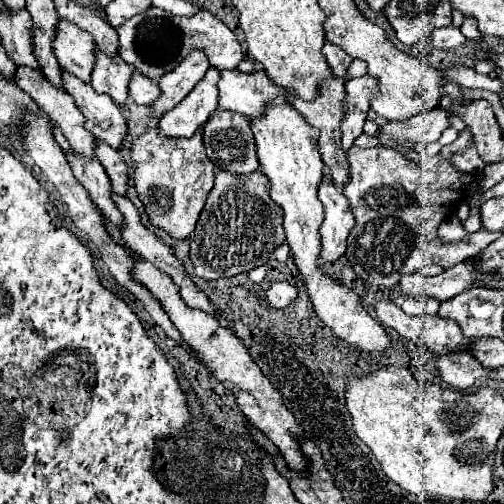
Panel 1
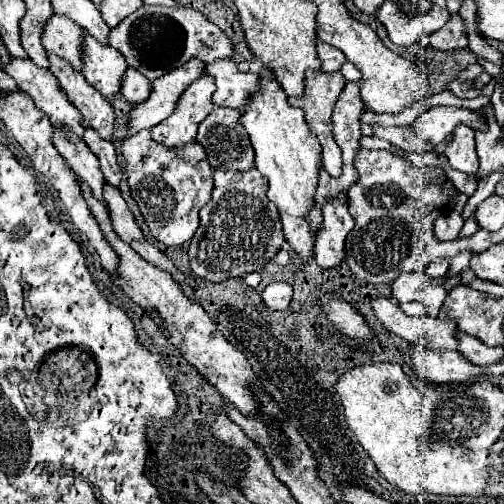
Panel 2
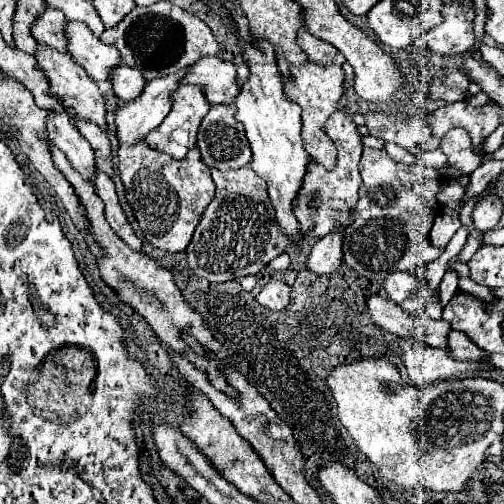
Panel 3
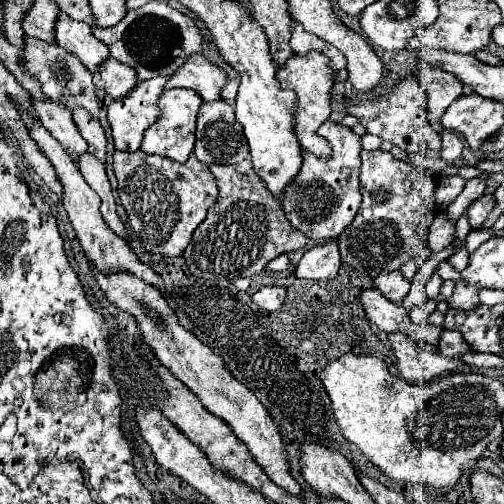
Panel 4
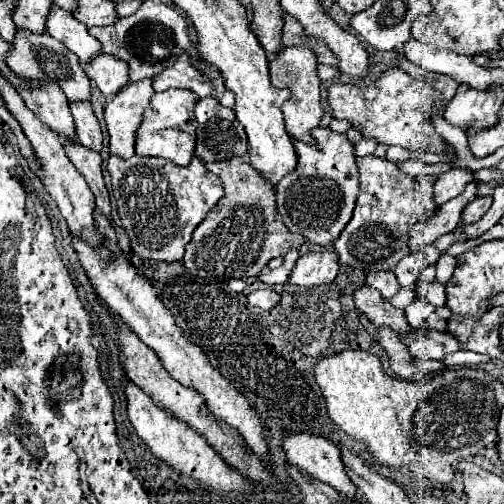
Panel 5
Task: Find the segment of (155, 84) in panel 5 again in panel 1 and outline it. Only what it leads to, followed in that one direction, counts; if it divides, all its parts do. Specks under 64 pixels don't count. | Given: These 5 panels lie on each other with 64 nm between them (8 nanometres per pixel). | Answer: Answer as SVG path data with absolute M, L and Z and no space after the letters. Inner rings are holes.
M220 70L220 80L218 80L218 108L220 110L232 110L232 112L240 112L248 118L256 118L264 112L266 104L276 98L276 96L286 96L288 100L292 100L292 96L288 96L288 92L284 88L274 86L268 76L260 70L260 72L250 72L244 74L240 70Z

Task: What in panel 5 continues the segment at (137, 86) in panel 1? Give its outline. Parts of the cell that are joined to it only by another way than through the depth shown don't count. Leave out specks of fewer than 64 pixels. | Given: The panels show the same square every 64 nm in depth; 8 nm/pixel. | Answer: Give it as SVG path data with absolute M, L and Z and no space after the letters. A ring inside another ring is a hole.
M108 54L92 58L90 64L84 66L84 70L88 72L88 78L96 82L104 96L114 96L128 84L128 66Z

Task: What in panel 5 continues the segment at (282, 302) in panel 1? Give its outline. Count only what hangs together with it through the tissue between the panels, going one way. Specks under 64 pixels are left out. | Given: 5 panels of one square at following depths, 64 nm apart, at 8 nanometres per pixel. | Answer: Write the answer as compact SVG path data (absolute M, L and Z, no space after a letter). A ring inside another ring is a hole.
M260 288L248 294L248 304L260 308L260 310L272 310L280 302L280 294L268 288Z

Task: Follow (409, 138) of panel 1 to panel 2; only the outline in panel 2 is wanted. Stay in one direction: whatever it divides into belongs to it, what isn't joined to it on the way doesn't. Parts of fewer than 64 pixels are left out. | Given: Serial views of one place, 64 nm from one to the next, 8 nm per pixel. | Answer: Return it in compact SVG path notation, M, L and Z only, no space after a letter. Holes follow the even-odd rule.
M436 106L418 118L414 122L414 128L420 130L422 136L432 144L440 144L458 124L464 124L472 130L480 130L484 128L484 116L468 108Z

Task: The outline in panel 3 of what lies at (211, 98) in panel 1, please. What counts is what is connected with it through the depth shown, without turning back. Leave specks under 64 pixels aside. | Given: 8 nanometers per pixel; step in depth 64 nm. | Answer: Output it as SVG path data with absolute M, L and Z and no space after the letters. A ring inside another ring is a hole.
M182 84L176 88L176 92L172 94L172 110L168 114L168 118L162 120L160 126L156 126L148 136L146 142L150 148L156 148L164 154L170 154L176 160L182 160L190 148L196 146L196 134L198 134L198 126L204 118L204 114L208 112L210 104L202 94L202 88L192 86L192 84Z

